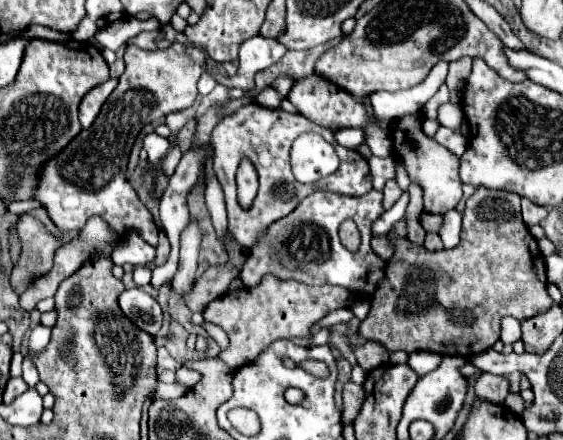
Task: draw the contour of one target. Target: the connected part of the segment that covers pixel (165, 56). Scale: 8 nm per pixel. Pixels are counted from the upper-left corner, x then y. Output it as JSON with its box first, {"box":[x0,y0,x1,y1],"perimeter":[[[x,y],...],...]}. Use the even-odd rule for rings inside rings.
{"box":[35,42,203,246],"perimeter":[[[173,42],[169,48],[155,52],[127,46],[125,74],[119,78],[115,94],[111,94],[111,108],[99,112],[93,126],[75,136],[73,142],[43,168],[35,198],[49,210],[49,216],[59,228],[81,230],[89,216],[99,214],[115,226],[119,236],[125,236],[129,228],[137,228],[149,244],[157,246],[159,230],[125,178],[127,160],[137,134],[147,122],[167,116],[169,112],[185,110],[195,102],[203,62],[203,50],[193,44]]]}

